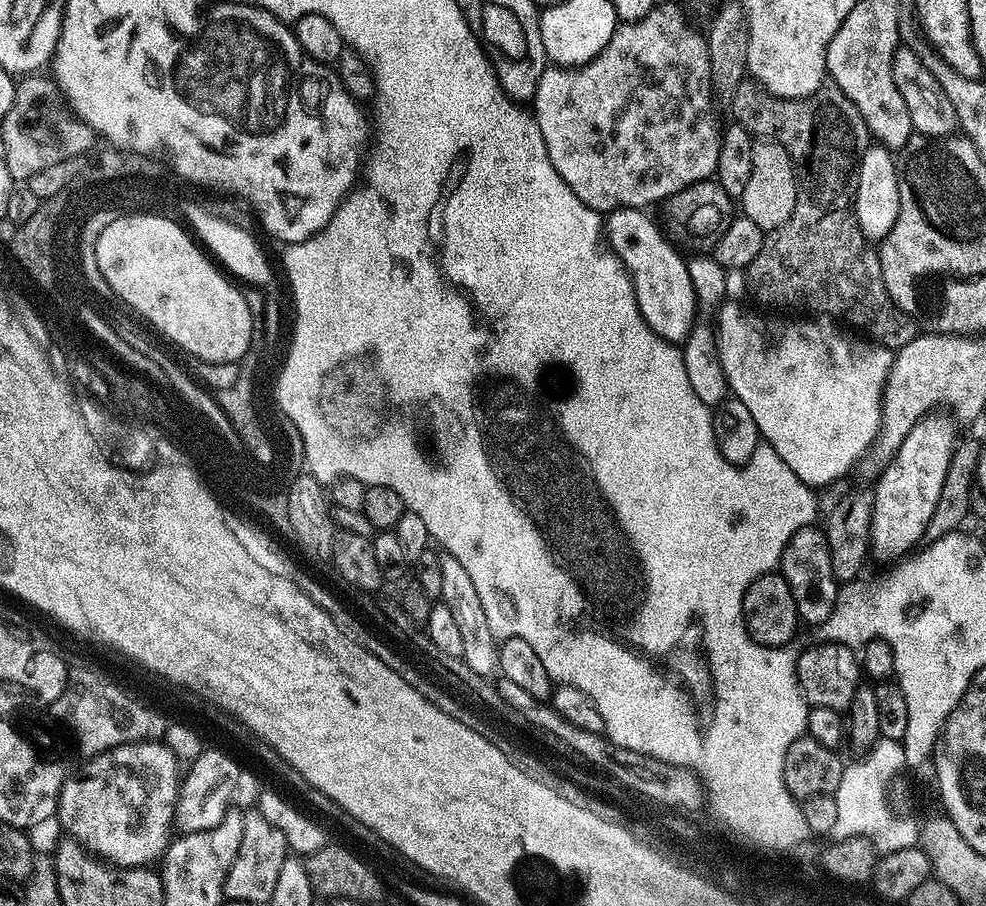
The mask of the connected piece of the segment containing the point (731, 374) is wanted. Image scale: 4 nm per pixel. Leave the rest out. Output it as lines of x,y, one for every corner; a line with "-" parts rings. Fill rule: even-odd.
738,302
728,303
721,303
718,308
720,309
718,347
721,366
724,369
724,376
731,395
740,400
746,406
746,410
750,410
750,414
754,414
754,422
760,425
763,435
771,438
770,443
774,450
785,460
786,465
790,466
790,470
794,470
794,474
798,474
798,478
805,484
817,486
816,484
828,484
831,480
842,479
859,462
860,455
871,446
872,439
875,436
877,439
878,433
881,431
884,418
884,387
888,384
888,375
892,370
893,349
882,348
875,342
854,344
849,338
839,337
838,334
819,332
814,326
797,324
787,324
785,326
775,324
774,326
766,322
758,322
753,316
742,315
-
784,428
786,431
792,432
792,436
780,436
783,434

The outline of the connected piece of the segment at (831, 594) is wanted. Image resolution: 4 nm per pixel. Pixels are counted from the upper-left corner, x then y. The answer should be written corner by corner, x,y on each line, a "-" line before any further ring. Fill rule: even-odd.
809,526
792,537
792,541
782,554
778,571
786,578
790,594
794,594
794,606
801,621
805,625
807,623
827,625
836,608
838,581
834,574
834,566
830,562
830,546
823,527

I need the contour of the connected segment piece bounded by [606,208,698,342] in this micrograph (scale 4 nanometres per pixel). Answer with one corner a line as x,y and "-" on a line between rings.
618,208
606,216
606,240
617,258
624,263
624,269
632,278
632,289
636,291
636,301
640,307
640,314
664,340
684,342
697,326
696,298
694,284
688,273
688,260
676,253
676,248
670,241
664,240
660,228
648,217
647,211
639,208

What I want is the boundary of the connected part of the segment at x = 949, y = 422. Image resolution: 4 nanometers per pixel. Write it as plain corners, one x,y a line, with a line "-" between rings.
940,414
924,416
912,427
874,487
871,551
875,559
877,556
880,560
899,561
917,547
916,543
924,540
924,532
934,514
934,506
938,503
951,464
952,452
958,447
957,421
951,415
936,415

